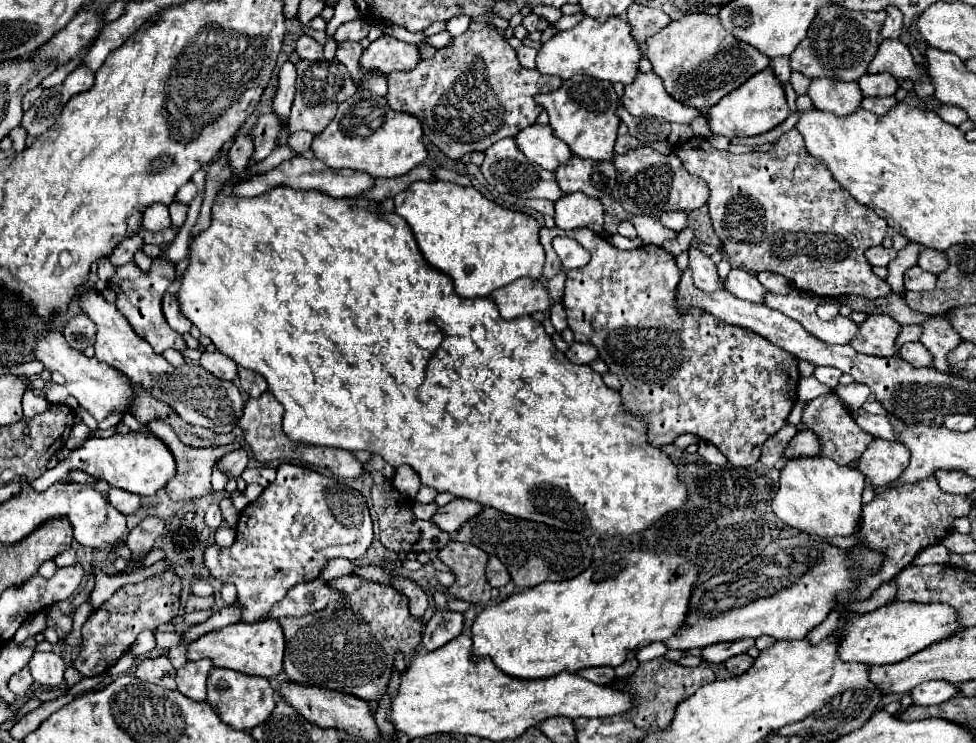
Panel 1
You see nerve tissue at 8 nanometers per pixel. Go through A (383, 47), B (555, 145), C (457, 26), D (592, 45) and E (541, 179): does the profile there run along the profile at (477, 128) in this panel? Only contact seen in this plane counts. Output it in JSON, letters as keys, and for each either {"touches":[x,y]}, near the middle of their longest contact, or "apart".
{"A":{"touches":[404,70]},"B":{"touches":[523,128]},"C":{"touches":[464,31]},"D":{"touches":[549,74]},"E":{"touches":[498,140]}}

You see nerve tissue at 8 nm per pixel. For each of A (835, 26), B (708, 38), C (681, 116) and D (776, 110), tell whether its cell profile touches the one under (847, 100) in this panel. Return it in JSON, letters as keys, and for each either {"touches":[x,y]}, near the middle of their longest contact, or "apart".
{"A":{"touches":[835,79]},"B":"apart","C":"apart","D":"apart"}

